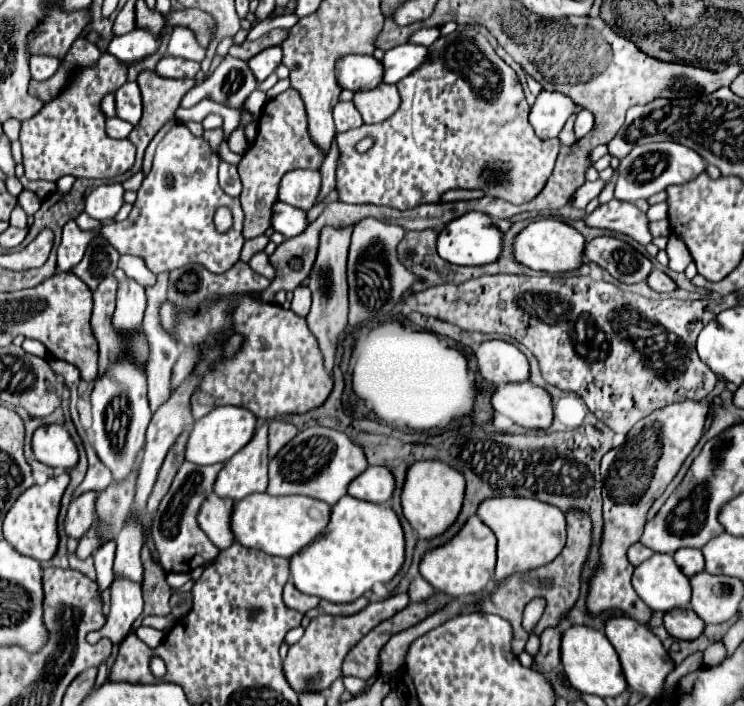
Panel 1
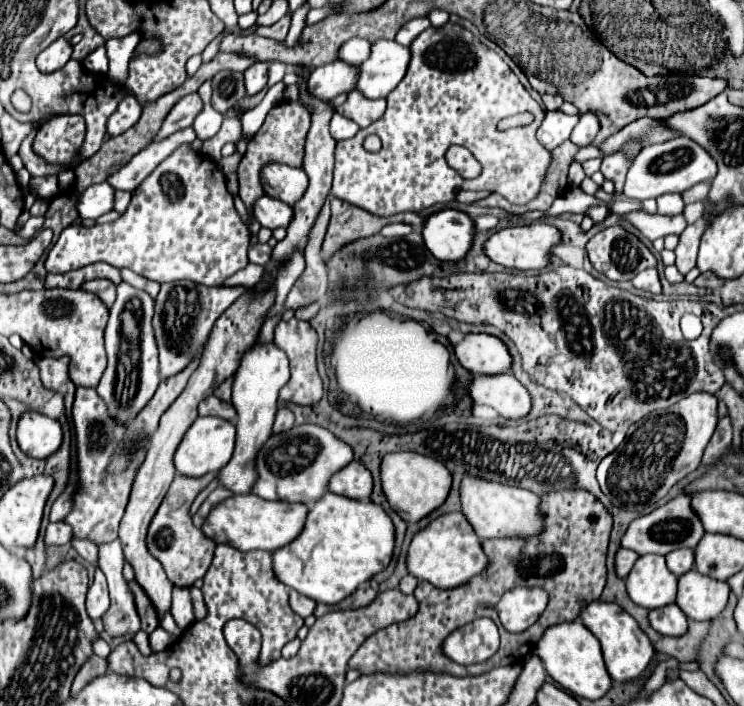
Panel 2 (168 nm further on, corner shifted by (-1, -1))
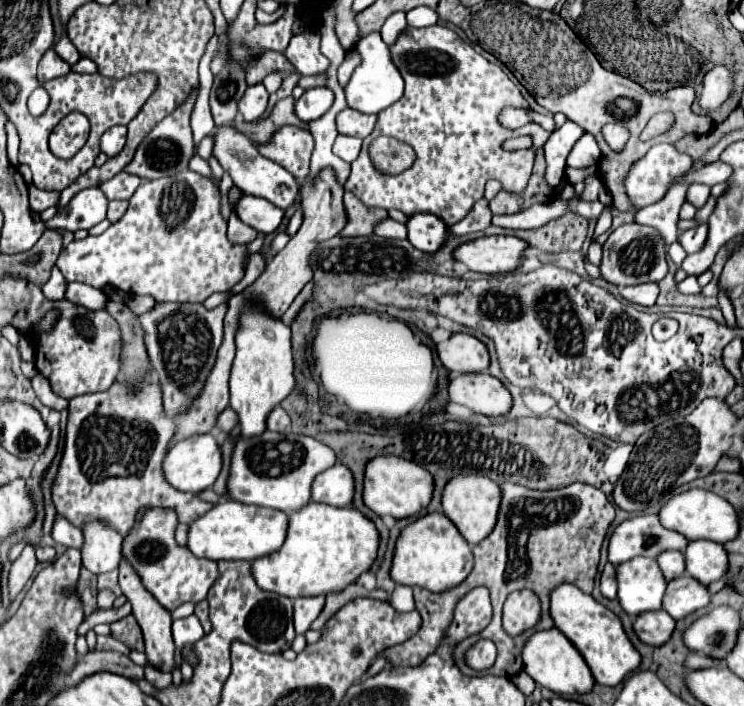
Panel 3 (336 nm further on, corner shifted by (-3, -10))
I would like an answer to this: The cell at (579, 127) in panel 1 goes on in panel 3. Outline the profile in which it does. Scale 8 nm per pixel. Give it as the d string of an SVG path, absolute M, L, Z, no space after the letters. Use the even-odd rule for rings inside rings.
M585 132L585 134L575 142L573 150L569 152L569 156L567 156L567 166L571 166L571 168L587 168L587 166L599 164L599 160L601 160L601 150L599 150L595 138Z

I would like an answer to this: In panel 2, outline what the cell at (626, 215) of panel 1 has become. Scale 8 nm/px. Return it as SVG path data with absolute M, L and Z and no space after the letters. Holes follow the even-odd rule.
M635 211L625 215L647 239L655 241L657 237L665 237L665 235L681 235L687 227L687 221L683 215L675 215L675 217L667 217L667 215L649 215L645 211Z

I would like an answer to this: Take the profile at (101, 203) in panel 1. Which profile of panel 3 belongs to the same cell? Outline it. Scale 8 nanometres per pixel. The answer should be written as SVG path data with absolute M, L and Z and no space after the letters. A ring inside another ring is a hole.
M85 188L75 194L69 206L57 210L57 214L45 222L47 230L89 230L91 226L105 220L107 214L107 198L101 188Z

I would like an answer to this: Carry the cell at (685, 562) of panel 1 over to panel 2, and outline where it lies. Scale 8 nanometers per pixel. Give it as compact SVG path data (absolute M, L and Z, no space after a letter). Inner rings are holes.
M677 549L673 553L667 553L665 559L667 559L669 571L675 573L677 577L687 573L693 567L693 563L695 563L695 555L693 555L691 549Z

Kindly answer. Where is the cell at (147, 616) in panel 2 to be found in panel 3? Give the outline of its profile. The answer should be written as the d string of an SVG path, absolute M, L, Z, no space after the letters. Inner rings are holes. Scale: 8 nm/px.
M133 614L121 618L119 622L111 624L111 630L113 630L113 636L121 642L125 642L129 648L137 648L137 650L145 650L145 644L143 644L143 632L135 620Z

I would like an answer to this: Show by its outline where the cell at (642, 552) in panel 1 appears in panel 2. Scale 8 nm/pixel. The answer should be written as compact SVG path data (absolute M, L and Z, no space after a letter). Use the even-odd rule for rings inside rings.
M619 549L615 553L615 573L617 573L619 579L625 579L627 577L627 573L631 571L633 563L637 561L637 557L639 555L635 551L631 551L631 549Z

